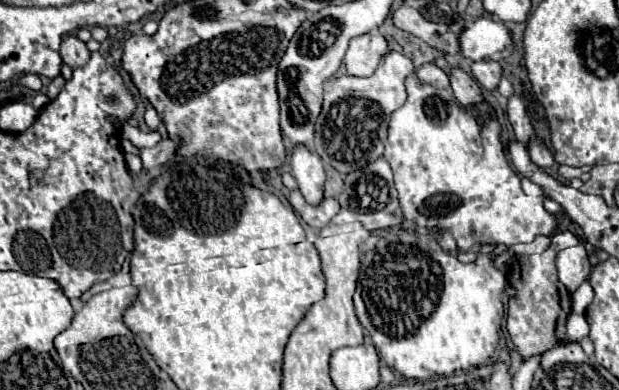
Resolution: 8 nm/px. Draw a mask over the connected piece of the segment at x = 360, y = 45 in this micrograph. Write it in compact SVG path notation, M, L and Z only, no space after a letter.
M369 32L369 34L353 38L345 54L347 74L371 76L377 64L381 62L381 58L387 54L387 50L389 50L387 38L381 36L379 32Z

